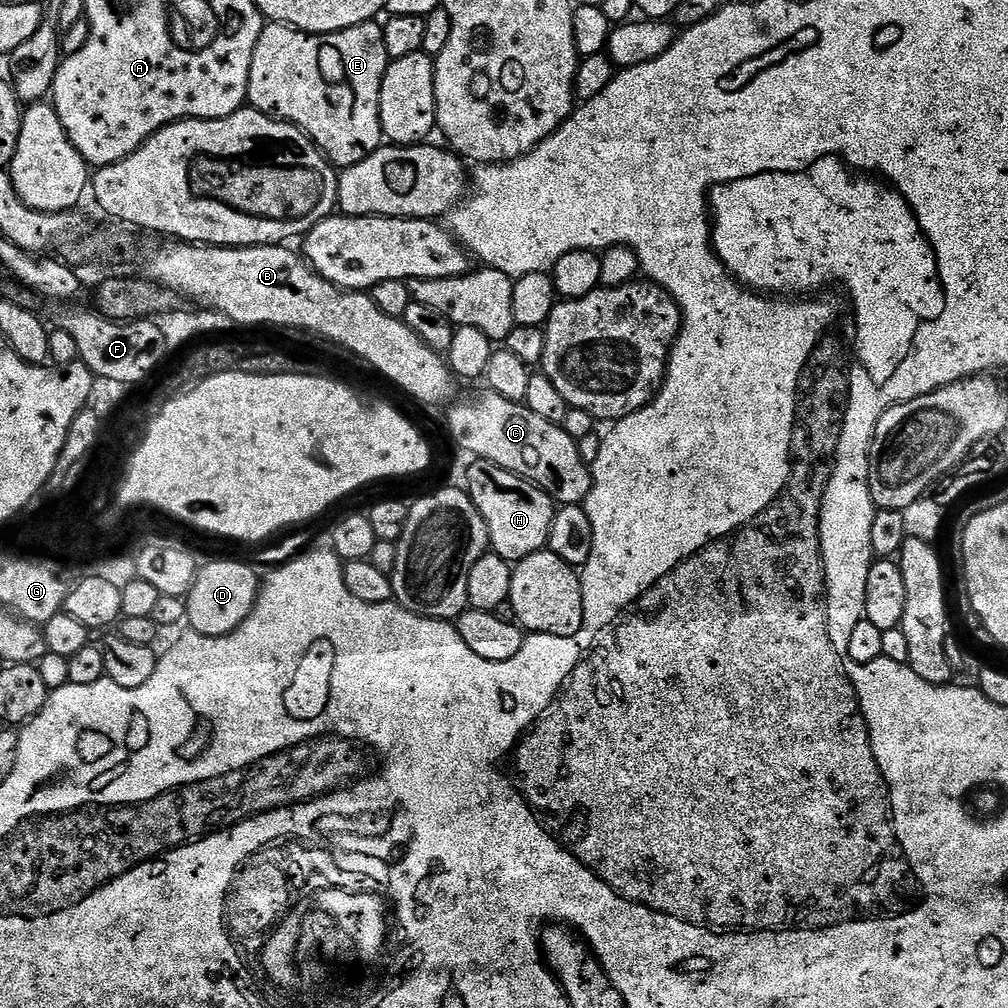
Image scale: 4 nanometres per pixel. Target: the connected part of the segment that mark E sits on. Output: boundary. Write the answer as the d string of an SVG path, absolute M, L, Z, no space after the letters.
M369 22L359 24L353 28L344 28L341 32L299 32L297 28L289 28L287 24L269 23L265 27L263 34L258 38L254 58L250 66L250 82L248 83L247 103L258 112L264 112L277 120L284 121L285 124L293 124L295 128L300 128L312 139L312 143L323 152L329 164L337 169L343 170L362 162L370 154L374 154L382 147L382 141L376 137L376 124L380 120L380 91L382 90L382 78L386 74L390 61L386 54L386 42L384 41L384 30L379 23Z

